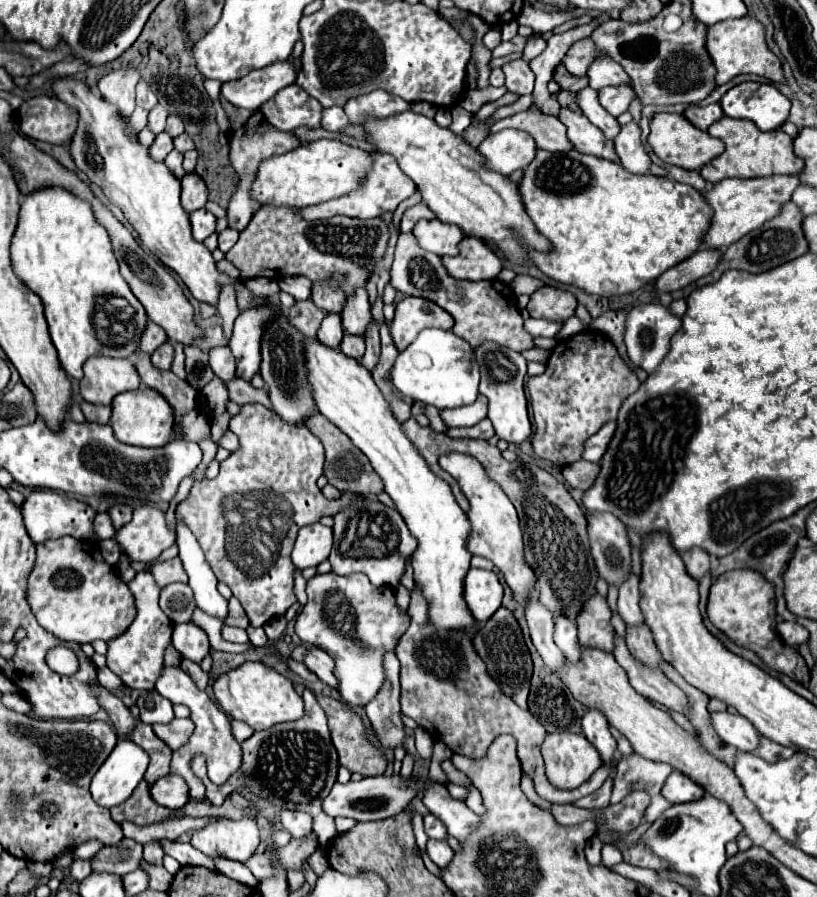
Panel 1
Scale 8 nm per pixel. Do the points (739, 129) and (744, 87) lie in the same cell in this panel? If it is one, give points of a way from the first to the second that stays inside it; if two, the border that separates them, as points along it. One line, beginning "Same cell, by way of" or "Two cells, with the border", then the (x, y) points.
Two cells, with the border (724, 115), (730, 116), (734, 119), (751, 120), (751, 122), (754, 122), (761, 130), (763, 130), (763, 132), (768, 132), (780, 128)

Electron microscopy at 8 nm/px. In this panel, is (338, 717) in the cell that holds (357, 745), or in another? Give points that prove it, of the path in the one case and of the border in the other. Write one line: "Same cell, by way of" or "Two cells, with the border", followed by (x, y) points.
Same cell, by way of (358, 740)

